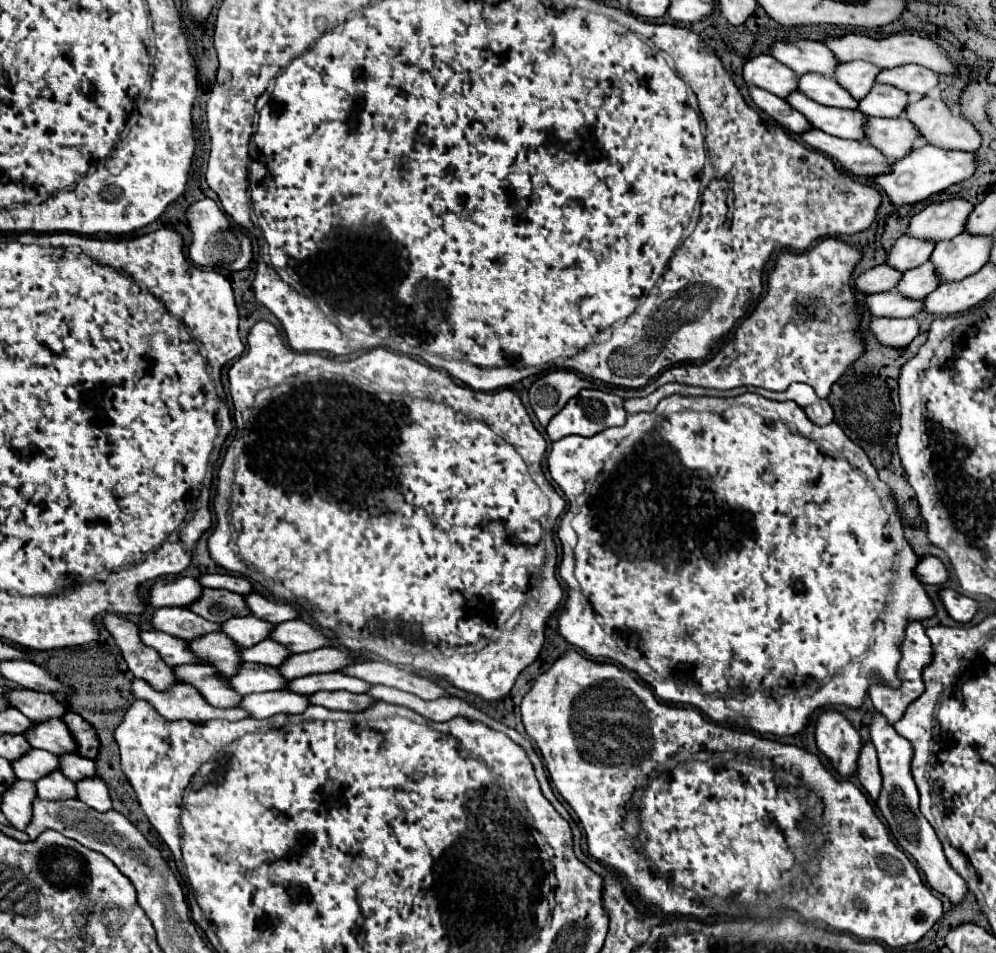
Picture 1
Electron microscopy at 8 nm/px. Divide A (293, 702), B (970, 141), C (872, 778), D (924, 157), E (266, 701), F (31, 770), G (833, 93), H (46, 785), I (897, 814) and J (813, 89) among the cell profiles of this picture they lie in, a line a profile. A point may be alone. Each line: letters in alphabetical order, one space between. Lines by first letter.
A E
B
C
D
F
G J
H
I

